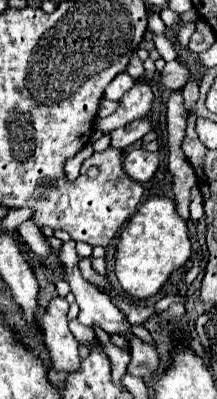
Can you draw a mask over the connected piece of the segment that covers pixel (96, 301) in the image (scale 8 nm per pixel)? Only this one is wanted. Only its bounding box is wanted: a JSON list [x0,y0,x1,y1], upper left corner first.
[59,240,133,334]

